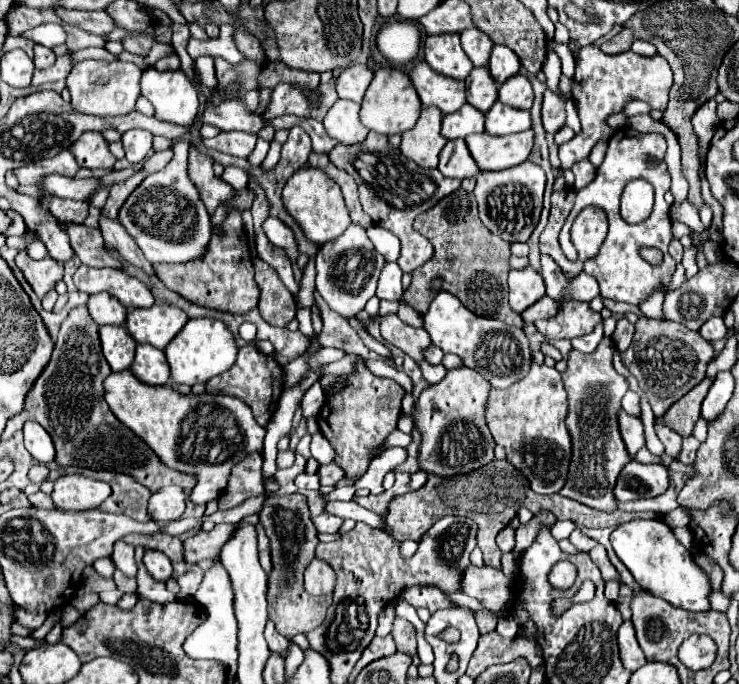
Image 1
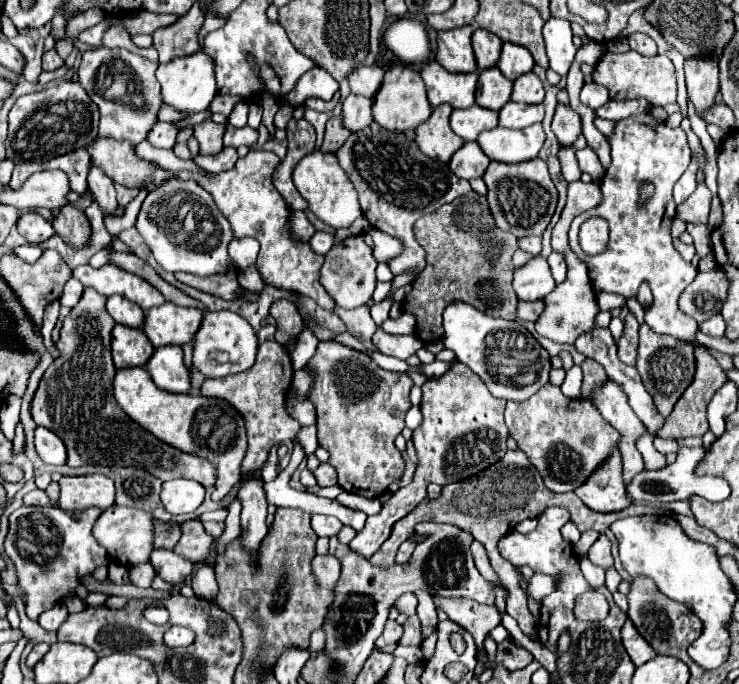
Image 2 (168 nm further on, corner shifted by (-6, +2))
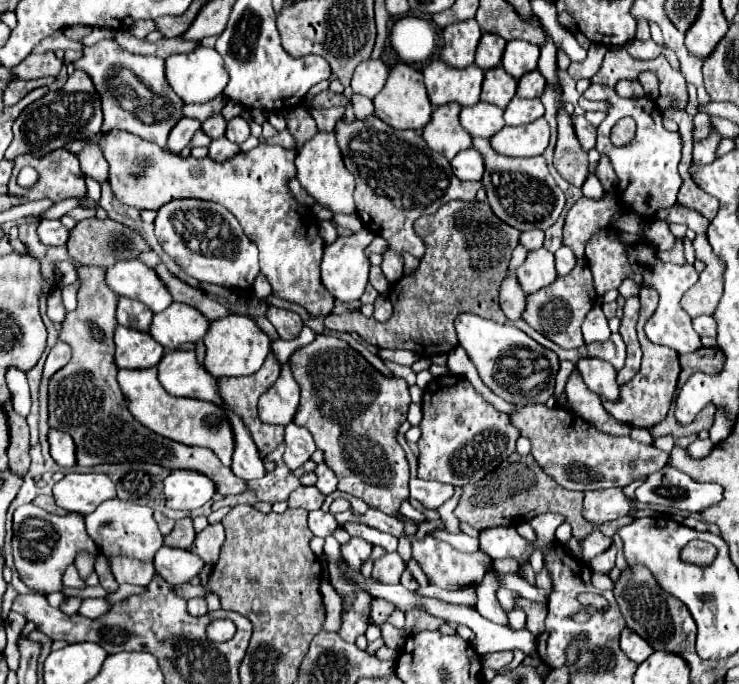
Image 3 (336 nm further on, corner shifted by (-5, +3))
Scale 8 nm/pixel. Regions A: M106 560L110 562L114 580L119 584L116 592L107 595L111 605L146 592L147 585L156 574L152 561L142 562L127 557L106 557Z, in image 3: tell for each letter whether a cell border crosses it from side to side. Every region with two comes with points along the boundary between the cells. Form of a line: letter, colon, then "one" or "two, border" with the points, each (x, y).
A: two, border (119, 585), (123, 582), (128, 582), (146, 586)

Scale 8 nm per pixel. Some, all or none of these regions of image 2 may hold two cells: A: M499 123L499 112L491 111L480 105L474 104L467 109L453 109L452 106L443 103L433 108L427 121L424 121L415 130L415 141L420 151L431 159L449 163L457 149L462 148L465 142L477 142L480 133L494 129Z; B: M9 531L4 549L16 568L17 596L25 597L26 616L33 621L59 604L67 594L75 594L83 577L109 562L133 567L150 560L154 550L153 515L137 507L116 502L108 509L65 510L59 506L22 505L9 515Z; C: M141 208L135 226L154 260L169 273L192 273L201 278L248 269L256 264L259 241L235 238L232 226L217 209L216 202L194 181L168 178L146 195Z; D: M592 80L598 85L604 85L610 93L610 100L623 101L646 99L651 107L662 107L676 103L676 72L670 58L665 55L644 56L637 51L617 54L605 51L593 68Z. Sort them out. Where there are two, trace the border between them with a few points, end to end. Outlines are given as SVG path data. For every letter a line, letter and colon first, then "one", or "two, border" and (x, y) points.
A: two, border (453, 109), (448, 120), (449, 126), (464, 142)
B: two, border (102, 510), (91, 528), (91, 535), (105, 550), (109, 561)
C: two, border (234, 237), (228, 244), (227, 250), (229, 256), (236, 263), (237, 270)
D: one

